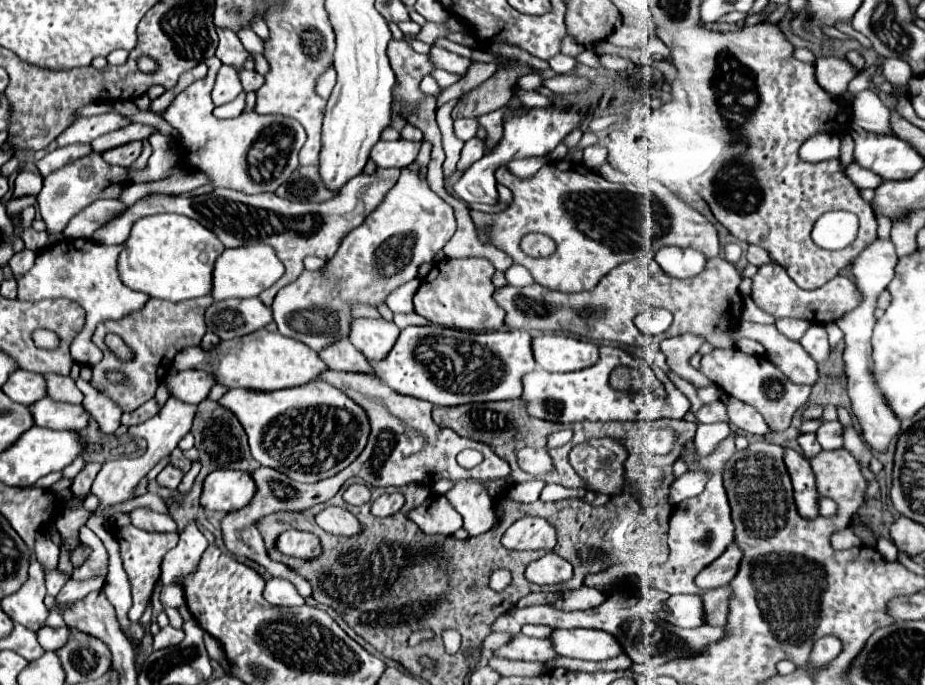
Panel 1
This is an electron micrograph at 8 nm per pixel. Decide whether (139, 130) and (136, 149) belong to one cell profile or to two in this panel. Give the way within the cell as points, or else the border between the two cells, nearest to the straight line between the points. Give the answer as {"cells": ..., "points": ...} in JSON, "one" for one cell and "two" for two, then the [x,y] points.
{"cells":"two","points":[[101,154],[104,151],[107,151],[108,149],[115,149],[116,147],[125,145],[126,143],[131,143],[132,141],[143,140]]}

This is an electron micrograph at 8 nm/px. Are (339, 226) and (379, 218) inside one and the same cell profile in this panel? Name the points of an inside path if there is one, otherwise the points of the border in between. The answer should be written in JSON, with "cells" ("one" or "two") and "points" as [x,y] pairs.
{"cells":"two","points":[[335,254],[338,252],[342,241],[354,229],[362,225],[366,217],[374,209],[378,208],[378,205],[382,204],[388,192]]}

